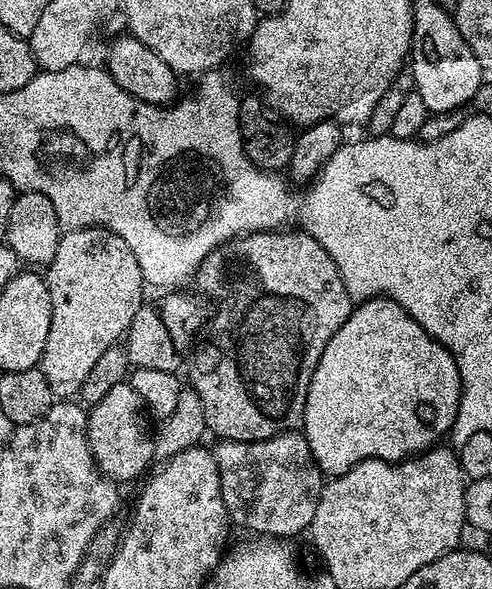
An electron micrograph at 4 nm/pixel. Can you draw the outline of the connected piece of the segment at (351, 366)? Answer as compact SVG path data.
M373 296L353 305L352 314L330 336L318 368L306 392L306 408L302 433L308 442L316 467L325 476L345 474L362 460L377 458L387 462L403 462L432 449L456 423L460 403L460 373L454 356L438 340L434 340L392 298Z

